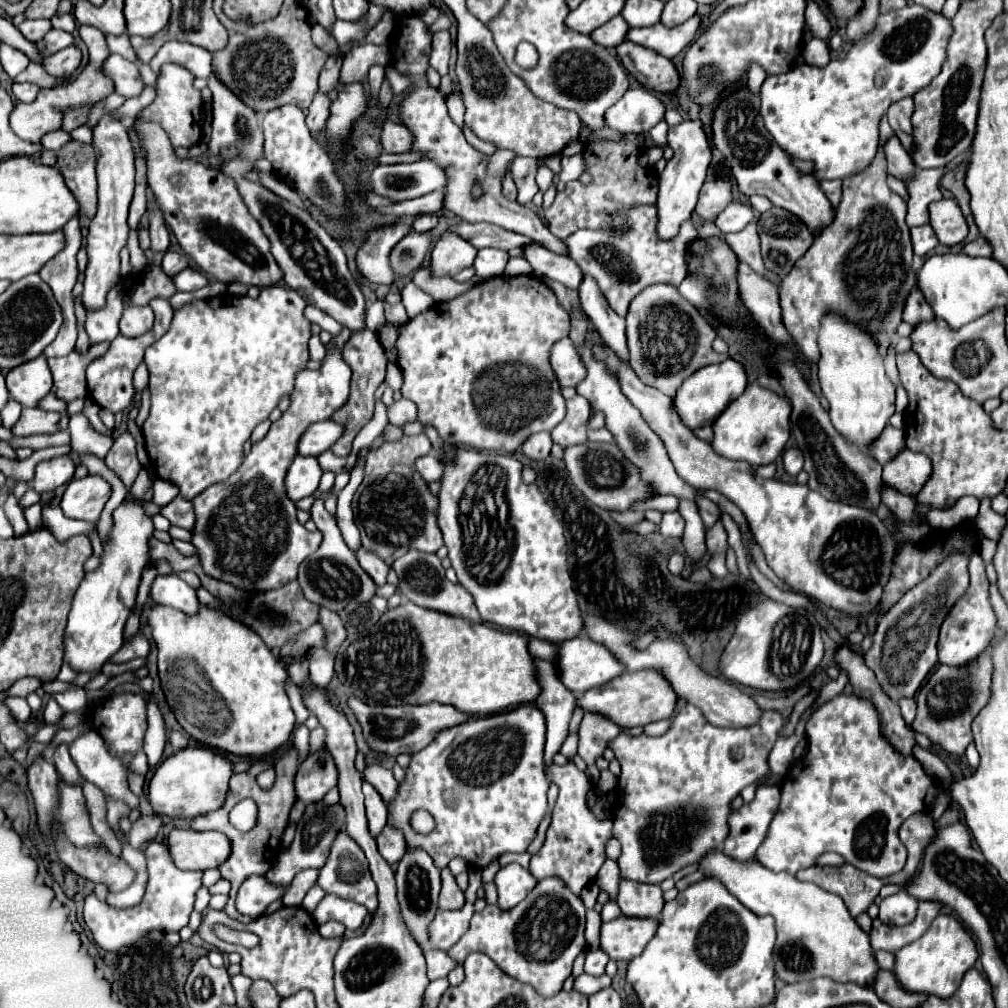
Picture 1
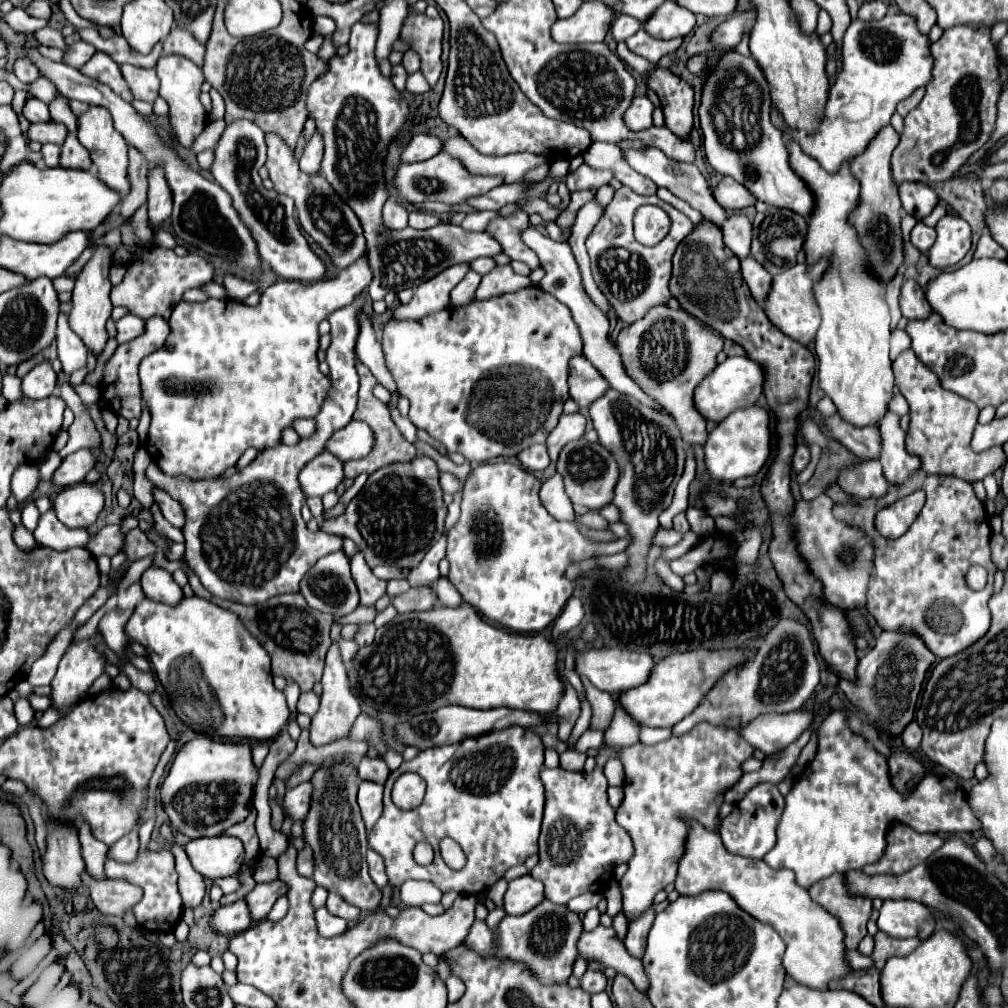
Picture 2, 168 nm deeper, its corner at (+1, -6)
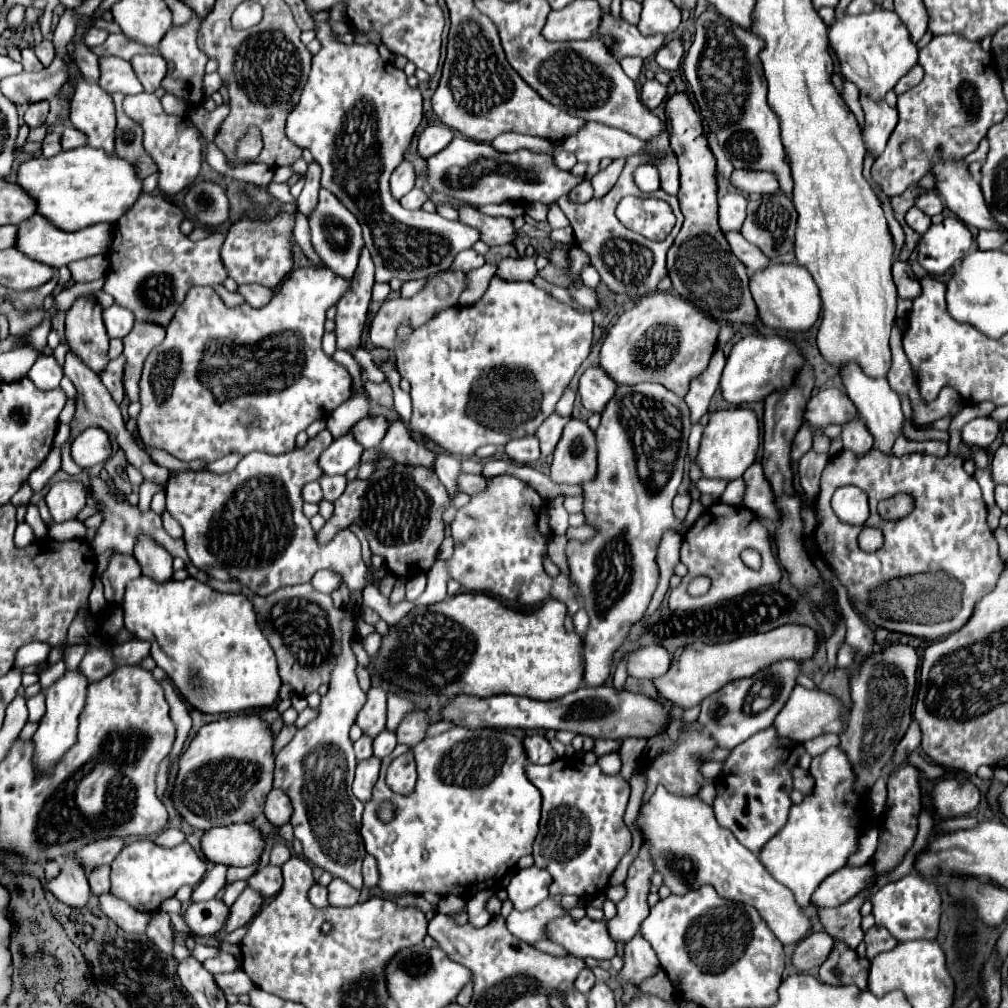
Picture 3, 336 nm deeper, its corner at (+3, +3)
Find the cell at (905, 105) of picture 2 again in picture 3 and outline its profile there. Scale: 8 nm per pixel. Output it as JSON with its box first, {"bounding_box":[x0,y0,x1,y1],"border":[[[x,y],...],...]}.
{"bounding_box":[894,65,924,95],"border":[[[914,65],[914,69],[910,69],[908,73],[906,73],[906,77],[894,87],[894,91],[898,93],[898,95],[902,95],[904,91],[908,91],[910,87],[914,87],[914,85],[918,85],[920,81],[922,81],[922,75],[924,75],[924,69],[920,67],[920,65]]]}

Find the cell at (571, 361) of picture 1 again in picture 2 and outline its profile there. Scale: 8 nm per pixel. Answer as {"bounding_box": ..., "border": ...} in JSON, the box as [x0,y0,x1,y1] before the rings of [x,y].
{"bounding_box":[568,356,608,408],"border":[[[574,356],[570,360],[568,386],[570,386],[570,398],[574,398],[580,408],[588,408],[592,400],[600,398],[600,394],[608,390],[608,382],[604,382],[600,372],[596,372],[596,368],[588,364],[584,356]]]}

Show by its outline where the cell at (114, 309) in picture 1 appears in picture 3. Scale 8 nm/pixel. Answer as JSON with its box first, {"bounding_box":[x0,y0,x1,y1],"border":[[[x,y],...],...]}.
{"bounding_box":[102,193,228,327],"border":[[[142,193],[138,203],[126,215],[122,215],[122,219],[118,219],[118,223],[114,225],[114,243],[108,251],[110,269],[108,269],[108,275],[106,275],[102,289],[108,295],[112,295],[118,305],[130,309],[134,313],[136,321],[150,321],[154,325],[158,323],[162,327],[168,327],[168,323],[172,321],[176,309],[182,305],[190,287],[194,287],[194,285],[218,285],[228,277],[226,267],[220,259],[220,247],[222,247],[226,235],[214,233],[208,239],[190,241],[180,231],[182,219],[184,219],[184,211],[180,207],[176,207],[174,203],[170,203],[164,195]]]}

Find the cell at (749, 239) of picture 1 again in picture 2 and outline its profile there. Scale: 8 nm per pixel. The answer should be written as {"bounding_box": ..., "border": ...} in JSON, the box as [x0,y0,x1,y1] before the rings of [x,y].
{"bounding_box":[722,214,752,258],"border":[[[732,214],[732,220],[722,228],[724,244],[740,258],[750,256],[750,240],[752,240],[752,222],[744,214]]]}

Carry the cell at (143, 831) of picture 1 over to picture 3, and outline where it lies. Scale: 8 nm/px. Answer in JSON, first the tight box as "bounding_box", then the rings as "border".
{"bounding_box":[74,839,122,873],"border":[[[100,839],[76,851],[74,859],[84,867],[86,873],[90,873],[94,867],[110,865],[120,853],[120,849],[122,849],[122,839]]]}

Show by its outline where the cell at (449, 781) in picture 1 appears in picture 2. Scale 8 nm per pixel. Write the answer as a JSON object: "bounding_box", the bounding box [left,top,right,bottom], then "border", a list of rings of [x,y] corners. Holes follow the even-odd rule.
{"bounding_box":[368,726,544,894],"border":[[[508,726],[504,730],[488,732],[478,738],[468,738],[452,746],[430,748],[418,752],[418,756],[410,762],[402,762],[402,766],[390,772],[388,782],[384,786],[384,812],[382,818],[376,822],[372,832],[368,834],[370,846],[384,858],[388,880],[394,886],[400,886],[404,880],[432,880],[442,892],[456,890],[460,894],[478,894],[484,888],[490,888],[496,880],[504,876],[510,866],[524,864],[524,860],[538,852],[538,834],[542,824],[542,810],[544,810],[544,784],[540,780],[540,770],[544,764],[544,744],[540,736],[524,726]],[[404,772],[416,772],[426,782],[426,796],[424,802],[414,810],[400,810],[388,794],[398,776]],[[442,838],[452,838],[460,844],[462,852],[466,854],[466,866],[462,870],[452,870],[446,866],[438,852],[438,842]],[[418,842],[428,842],[434,848],[434,860],[428,866],[420,866],[414,862],[412,850]]]}

